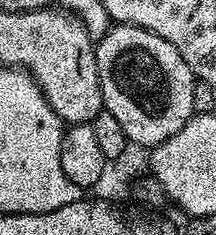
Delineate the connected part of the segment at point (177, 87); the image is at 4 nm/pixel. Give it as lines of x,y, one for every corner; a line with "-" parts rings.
115,24
94,43
103,105
125,128
128,143
160,146
191,119
195,73
181,60
181,52
140,26

